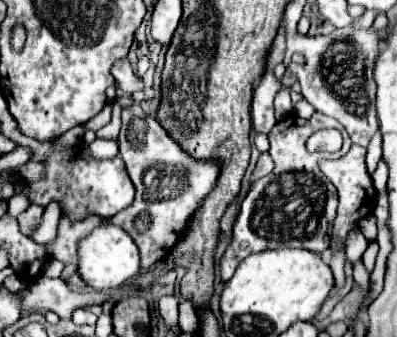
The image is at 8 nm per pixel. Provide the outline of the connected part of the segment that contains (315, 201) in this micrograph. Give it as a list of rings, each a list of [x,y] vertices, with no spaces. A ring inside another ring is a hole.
[[[290,113],[274,125],[268,137],[270,137],[268,153],[274,159],[276,167],[270,175],[252,183],[252,189],[248,191],[246,199],[240,205],[240,213],[234,223],[232,243],[220,261],[224,281],[228,281],[234,275],[238,263],[252,253],[280,247],[300,247],[314,253],[322,253],[330,247],[332,223],[336,219],[338,207],[338,193],[334,185],[322,175],[318,161],[324,157],[342,157],[352,145],[348,133],[338,121],[322,113],[314,113],[312,119],[308,121],[300,119],[296,113]],[[328,127],[334,127],[344,135],[342,149],[338,153],[308,153],[304,147],[306,139],[318,129]]]

